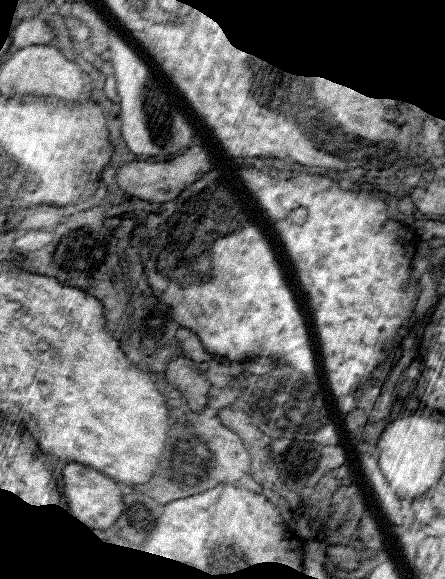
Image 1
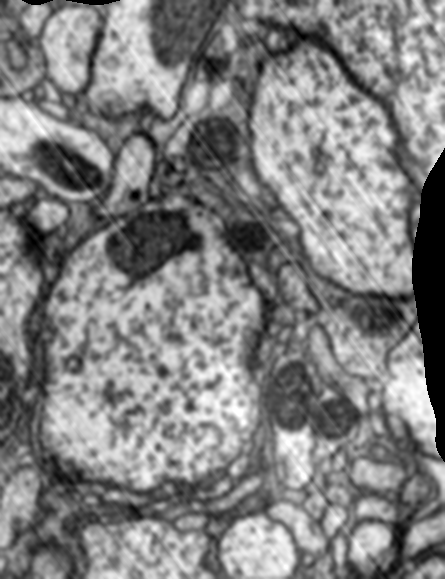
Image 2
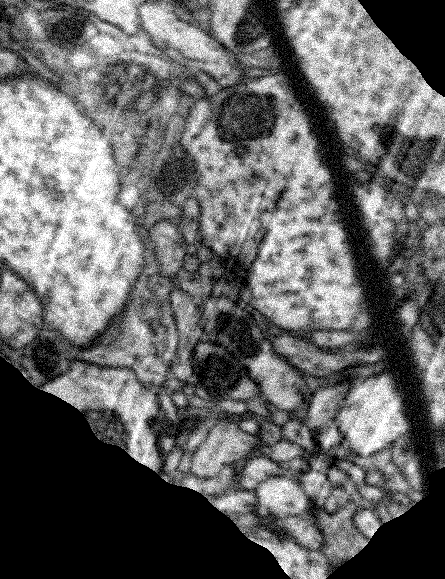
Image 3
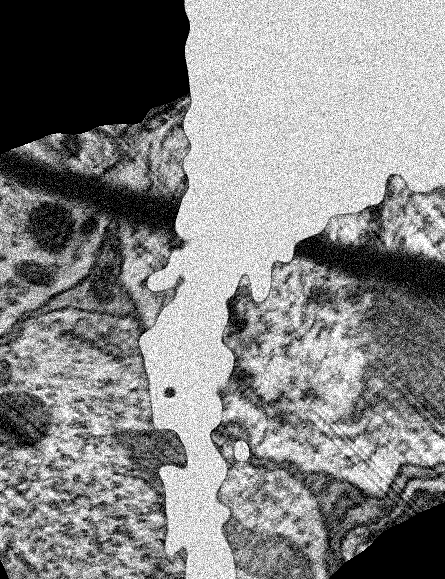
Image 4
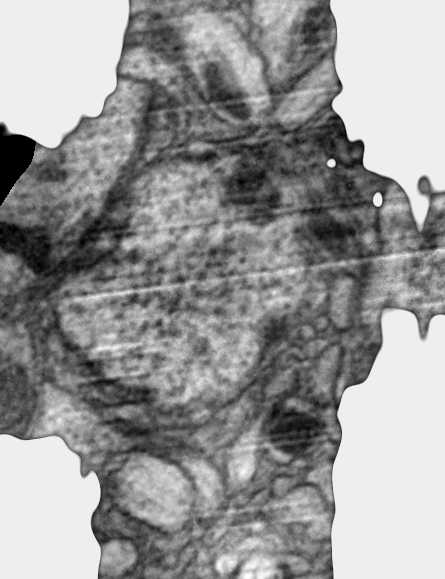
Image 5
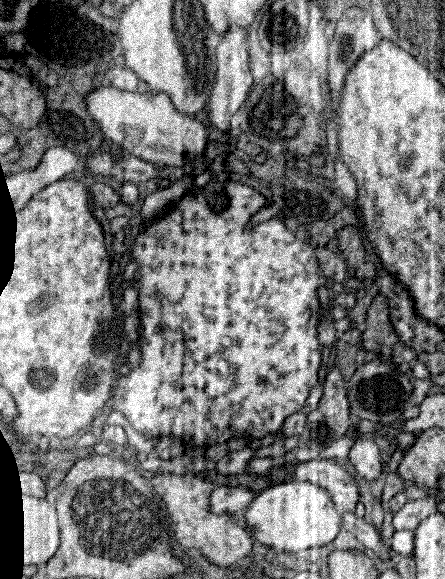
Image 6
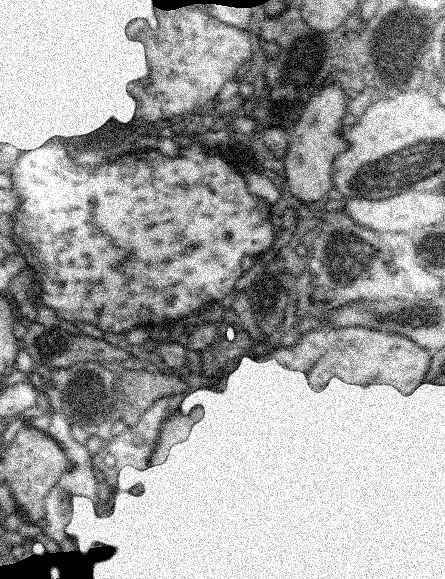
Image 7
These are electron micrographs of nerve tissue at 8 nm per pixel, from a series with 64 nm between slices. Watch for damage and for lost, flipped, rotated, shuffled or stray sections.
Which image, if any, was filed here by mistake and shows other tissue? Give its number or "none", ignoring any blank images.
4

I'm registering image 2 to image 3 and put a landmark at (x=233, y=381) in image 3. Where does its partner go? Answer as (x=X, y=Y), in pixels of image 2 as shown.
(x=322, y=435)

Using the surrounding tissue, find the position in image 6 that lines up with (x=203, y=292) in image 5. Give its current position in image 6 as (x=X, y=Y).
(x=238, y=322)

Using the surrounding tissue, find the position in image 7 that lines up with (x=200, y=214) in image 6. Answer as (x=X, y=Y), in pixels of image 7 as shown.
(x=241, y=198)

